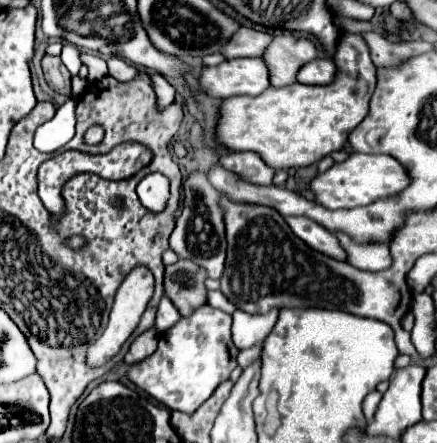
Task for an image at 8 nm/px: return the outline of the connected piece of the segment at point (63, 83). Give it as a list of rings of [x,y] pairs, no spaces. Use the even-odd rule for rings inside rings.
[[[44,56],[42,58],[42,68],[44,68],[44,76],[48,80],[48,84],[60,92],[66,94],[70,90],[70,72],[64,66],[64,62],[58,56]]]

